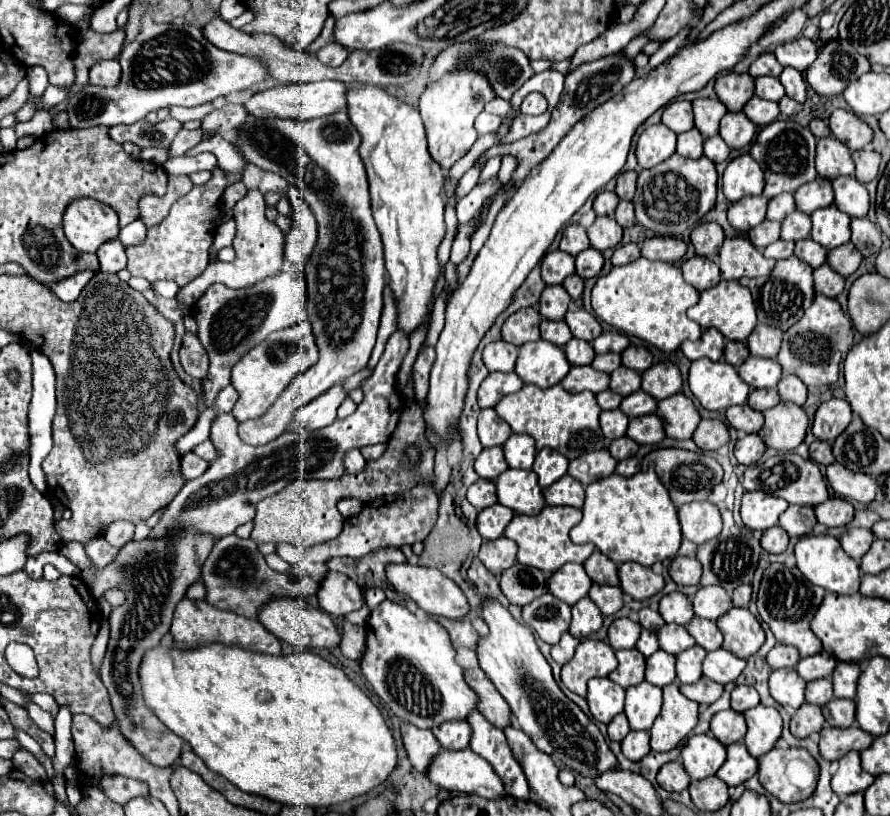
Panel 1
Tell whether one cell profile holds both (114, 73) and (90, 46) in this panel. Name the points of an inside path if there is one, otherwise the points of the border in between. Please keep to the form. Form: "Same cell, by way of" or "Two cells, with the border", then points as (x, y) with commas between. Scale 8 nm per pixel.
Two cells, with the border (89, 84), (89, 69), (98, 60), (118, 59)

